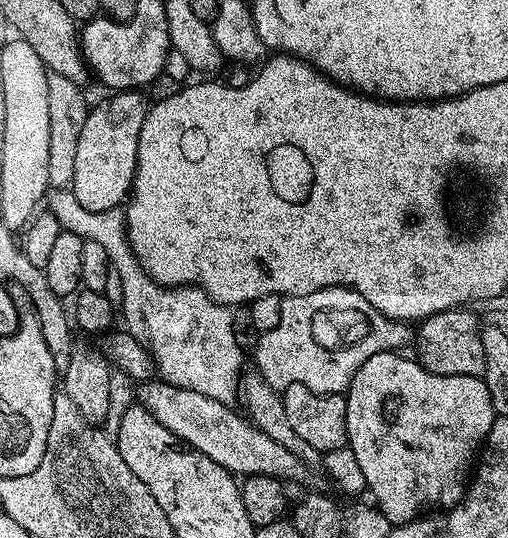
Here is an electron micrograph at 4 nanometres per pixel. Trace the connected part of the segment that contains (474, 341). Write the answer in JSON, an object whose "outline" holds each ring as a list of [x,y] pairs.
{"outline":[[[461,307],[459,309],[447,309],[446,311],[442,311],[441,313],[436,313],[432,317],[428,317],[426,320],[419,322],[417,331],[414,333],[414,345],[416,341],[416,353],[415,356],[418,358],[420,366],[426,371],[430,371],[431,373],[437,373],[438,375],[466,375],[467,377],[483,377],[485,371],[487,371],[486,367],[486,355],[484,354],[484,348],[482,347],[482,339],[480,338],[480,330],[482,328],[482,321],[479,321],[478,318],[475,317],[474,314],[471,313],[471,308]]]}

